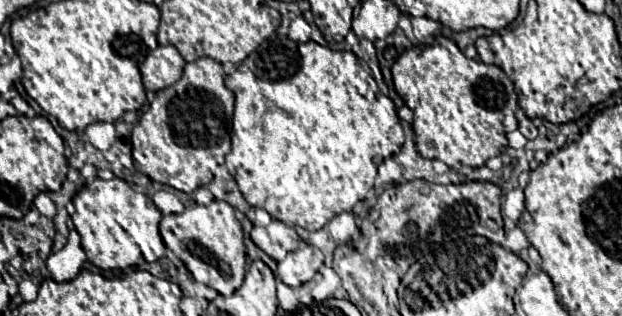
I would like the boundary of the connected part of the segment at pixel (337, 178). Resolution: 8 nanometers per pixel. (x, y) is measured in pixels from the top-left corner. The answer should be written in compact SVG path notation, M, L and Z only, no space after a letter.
M270 38L234 74L226 76L224 84L236 98L232 150L226 154L226 168L250 206L264 208L284 224L320 230L336 214L350 212L374 188L378 164L398 154L404 144L394 102L378 90L370 70L352 52L334 52L312 40L292 42L290 38Z

